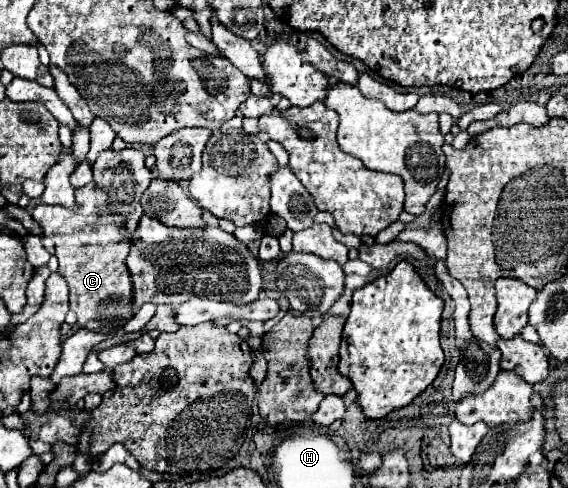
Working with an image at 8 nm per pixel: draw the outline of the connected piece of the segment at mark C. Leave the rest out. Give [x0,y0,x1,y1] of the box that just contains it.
[32,183,132,335]

